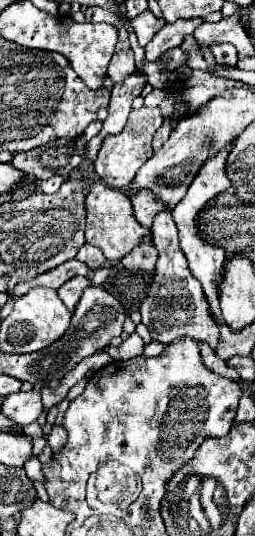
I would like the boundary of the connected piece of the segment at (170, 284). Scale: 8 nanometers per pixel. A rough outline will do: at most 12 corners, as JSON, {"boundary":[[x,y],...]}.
{"boundary":[[170,210],[154,218],[160,252],[142,324],[164,346],[180,336],[216,350],[216,324],[178,246]]}

